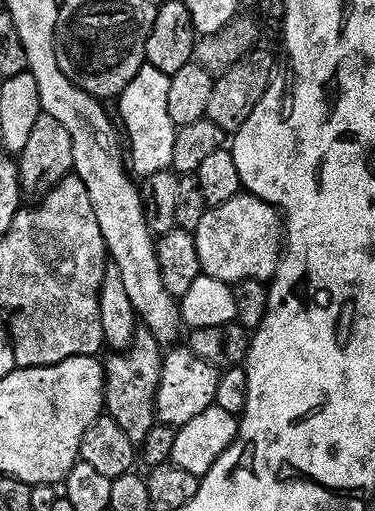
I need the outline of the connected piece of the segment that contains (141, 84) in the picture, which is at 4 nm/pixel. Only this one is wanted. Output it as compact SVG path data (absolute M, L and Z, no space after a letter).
M145 64L136 75L136 79L128 83L120 98L122 121L126 124L127 135L130 136L128 157L132 162L133 172L139 178L142 176L142 179L167 172L172 166L172 147L176 147L179 126L174 125L172 115L168 115L170 79L171 77L164 75L164 71L156 71L156 67Z

